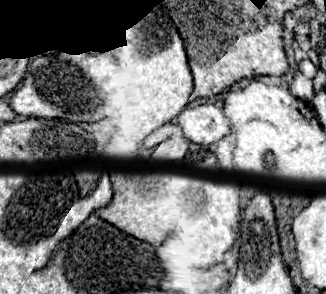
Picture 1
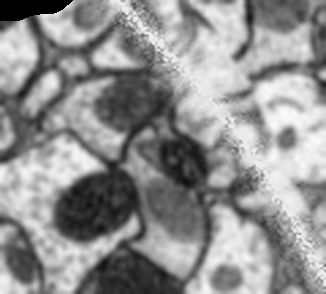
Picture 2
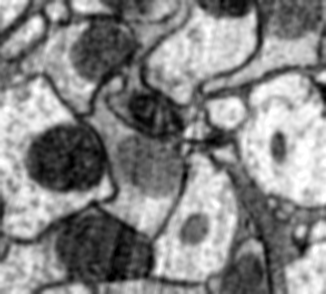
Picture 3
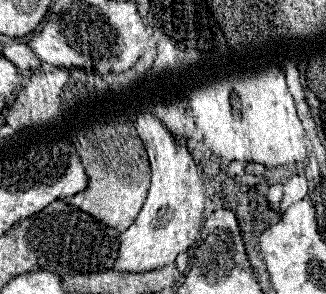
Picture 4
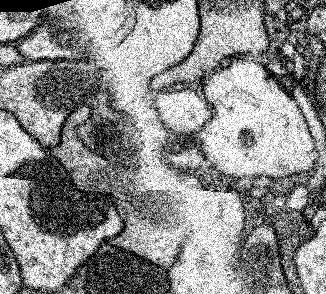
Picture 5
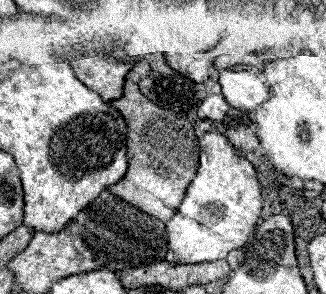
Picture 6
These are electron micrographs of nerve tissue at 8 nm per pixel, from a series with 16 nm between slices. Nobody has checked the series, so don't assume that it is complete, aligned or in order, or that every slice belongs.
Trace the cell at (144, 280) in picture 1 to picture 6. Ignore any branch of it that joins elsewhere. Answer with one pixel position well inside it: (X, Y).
(111, 234)

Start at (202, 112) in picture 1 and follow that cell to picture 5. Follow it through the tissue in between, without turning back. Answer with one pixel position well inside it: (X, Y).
(185, 111)

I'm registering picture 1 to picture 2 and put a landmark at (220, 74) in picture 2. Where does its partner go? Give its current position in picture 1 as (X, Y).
(153, 105)

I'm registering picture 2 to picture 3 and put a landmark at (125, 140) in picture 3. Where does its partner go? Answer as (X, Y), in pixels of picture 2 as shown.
(155, 182)

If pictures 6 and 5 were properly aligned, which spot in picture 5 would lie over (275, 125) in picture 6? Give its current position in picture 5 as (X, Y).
(219, 140)

